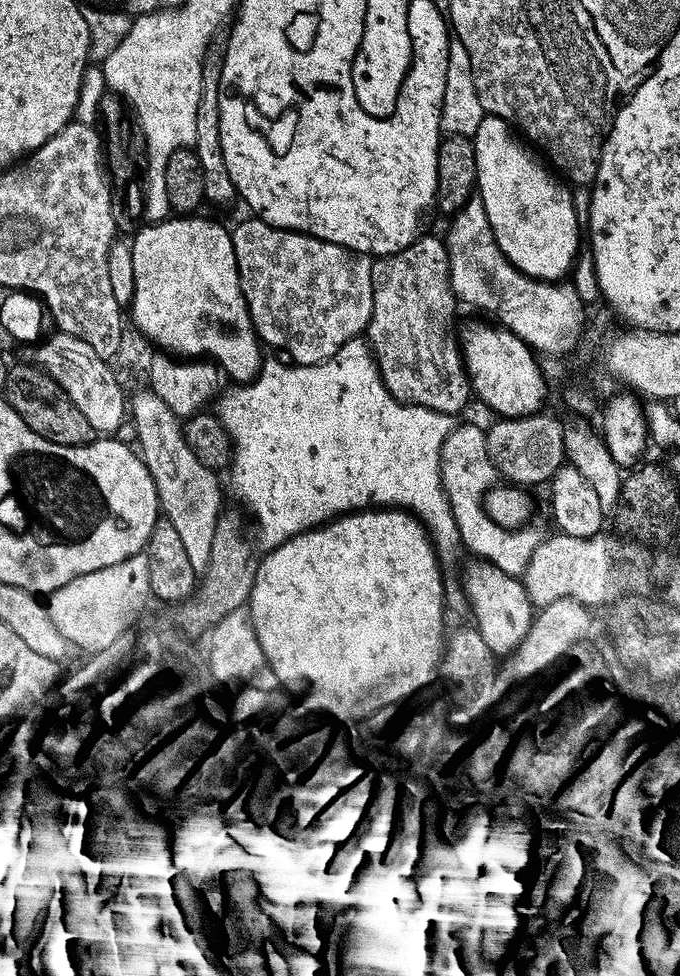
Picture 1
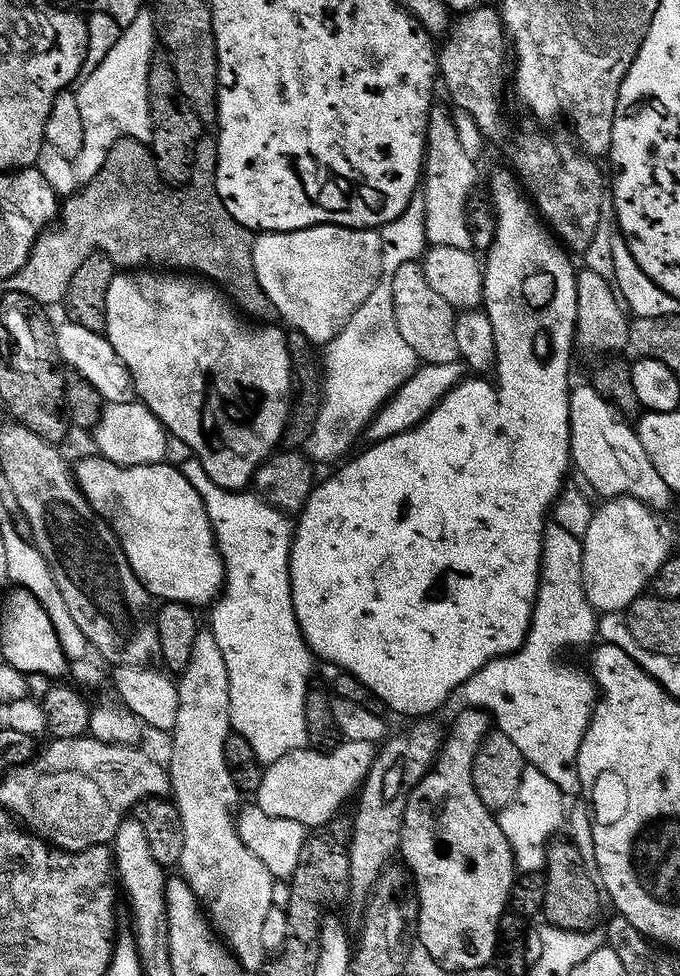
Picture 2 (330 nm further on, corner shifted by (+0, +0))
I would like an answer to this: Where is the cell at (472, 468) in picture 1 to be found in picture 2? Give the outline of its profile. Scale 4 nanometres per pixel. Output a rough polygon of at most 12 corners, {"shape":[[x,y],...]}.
{"shape":[[545,527],[528,637],[462,685],[565,794],[598,699],[584,545]]}

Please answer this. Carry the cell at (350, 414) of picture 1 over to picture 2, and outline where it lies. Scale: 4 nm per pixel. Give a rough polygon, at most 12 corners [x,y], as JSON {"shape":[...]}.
{"shape":[[425,200],[381,225],[382,272],[322,352],[306,452],[332,460],[416,374],[391,274],[426,248]]}

